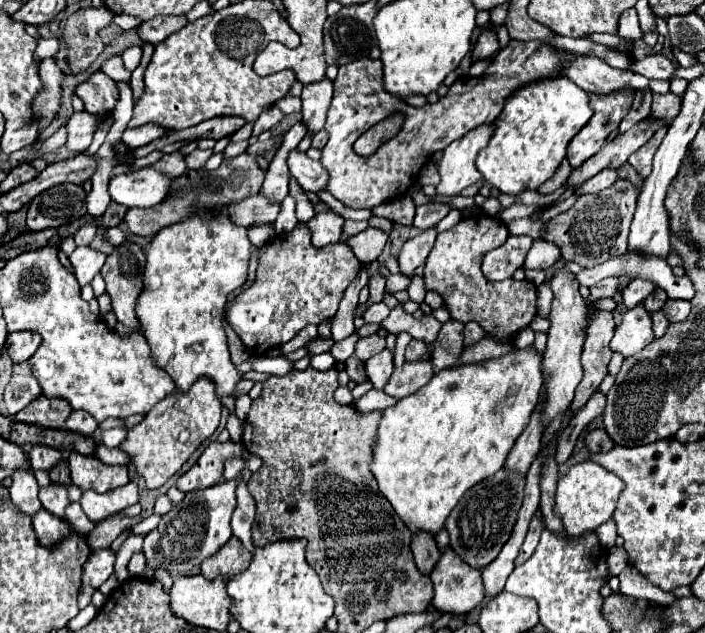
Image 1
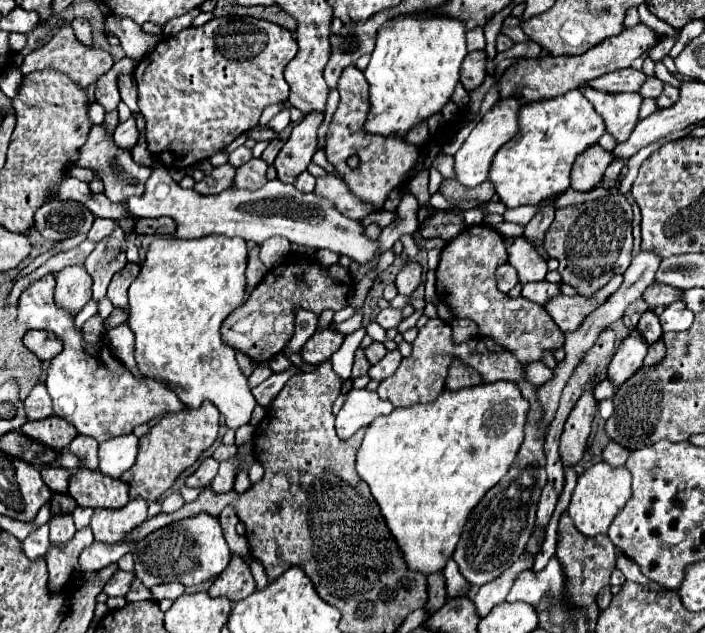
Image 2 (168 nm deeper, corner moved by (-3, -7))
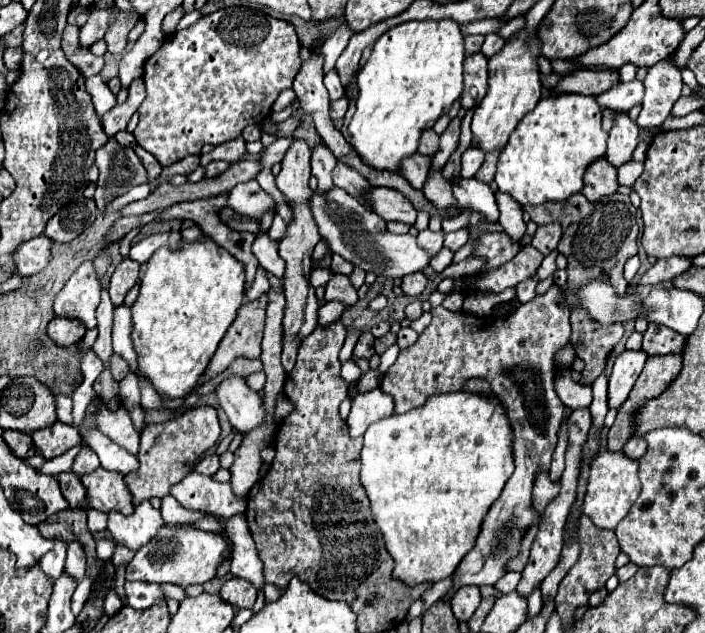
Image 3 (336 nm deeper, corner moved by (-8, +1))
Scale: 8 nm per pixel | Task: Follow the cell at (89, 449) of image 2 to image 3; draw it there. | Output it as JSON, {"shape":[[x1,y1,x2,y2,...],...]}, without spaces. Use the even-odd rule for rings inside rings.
{"shape":[[85,446,85,448,79,450,79,454,77,454,71,470,73,470,77,476,83,476,85,472,93,472,93,470,97,470,97,468,99,468,99,458,97,458,97,454,95,454,89,446]]}

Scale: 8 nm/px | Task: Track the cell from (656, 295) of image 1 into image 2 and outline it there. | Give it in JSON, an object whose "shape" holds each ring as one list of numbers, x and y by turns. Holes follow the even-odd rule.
{"shape":[[650,310,642,314,642,318,640,318,636,328,638,328,638,332,640,332,640,336,644,338,646,344,654,344,656,340,662,338,662,328,660,328,658,316,654,312,650,312]]}

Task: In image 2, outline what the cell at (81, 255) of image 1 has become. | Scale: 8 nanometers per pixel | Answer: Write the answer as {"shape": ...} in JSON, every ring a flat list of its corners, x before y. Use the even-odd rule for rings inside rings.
{"shape":[[68,266,56,274,56,290,54,300,56,306,64,308,72,316,76,316,92,296,92,278,88,276,84,266]]}

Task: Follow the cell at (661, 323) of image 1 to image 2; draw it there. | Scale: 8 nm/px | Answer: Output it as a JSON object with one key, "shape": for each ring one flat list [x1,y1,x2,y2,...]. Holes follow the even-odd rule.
{"shape":[[658,340,656,344,650,344,650,350,648,350,648,356,644,358,644,364,646,366,656,366,656,364,660,364,664,360,664,356,666,356,664,342]]}

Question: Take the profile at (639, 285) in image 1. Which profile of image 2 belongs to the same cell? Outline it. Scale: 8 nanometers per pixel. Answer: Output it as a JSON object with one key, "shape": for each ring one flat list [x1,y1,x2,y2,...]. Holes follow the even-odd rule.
{"shape":[[654,282,644,290,644,300,650,304,650,308,652,306,668,306,674,300,682,300,682,290]]}

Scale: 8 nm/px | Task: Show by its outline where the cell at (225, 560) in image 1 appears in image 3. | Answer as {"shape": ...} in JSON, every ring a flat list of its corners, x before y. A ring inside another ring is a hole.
{"shape":[[233,576,223,582,219,596,237,608,253,608,257,598,257,588,249,580]]}

